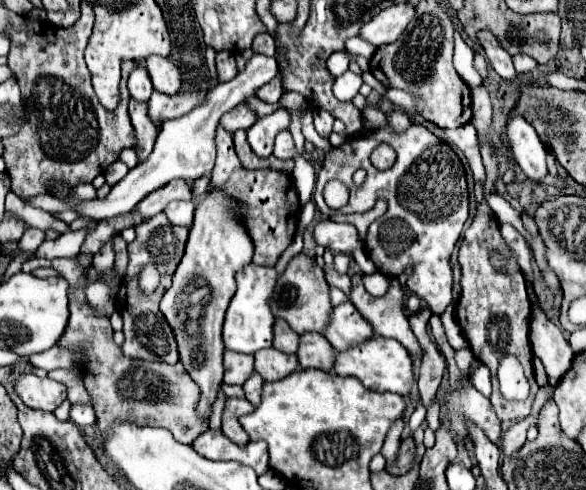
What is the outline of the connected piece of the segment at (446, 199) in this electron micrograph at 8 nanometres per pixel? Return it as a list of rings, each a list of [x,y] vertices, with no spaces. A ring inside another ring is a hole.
[[[413,123],[401,135],[395,135],[391,127],[385,127],[377,129],[373,137],[353,135],[331,155],[325,155],[323,169],[317,175],[317,187],[313,193],[313,199],[323,215],[335,215],[335,209],[329,209],[323,195],[319,193],[331,179],[339,179],[349,187],[349,203],[337,209],[337,213],[365,213],[375,205],[379,197],[387,199],[387,213],[369,225],[365,237],[365,253],[387,277],[397,277],[407,265],[413,265],[415,273],[408,279],[407,288],[424,300],[432,313],[441,315],[453,303],[453,273],[449,257],[469,215],[465,171],[453,149],[417,123]],[[379,143],[391,145],[397,153],[395,165],[387,171],[377,171],[369,161],[371,147],[377,147]],[[357,169],[367,171],[363,187],[353,187],[351,183],[351,175]]]

